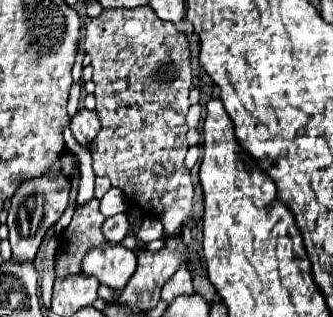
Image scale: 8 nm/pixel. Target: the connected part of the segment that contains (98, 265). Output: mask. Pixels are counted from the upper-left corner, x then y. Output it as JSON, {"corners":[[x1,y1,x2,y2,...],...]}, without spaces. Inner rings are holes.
{"corners":[[103,243,99,247,93,247,83,261,83,273,95,275,99,283,109,285,117,291,121,291,127,285,127,281,135,273,135,267,135,253,117,243]]}

